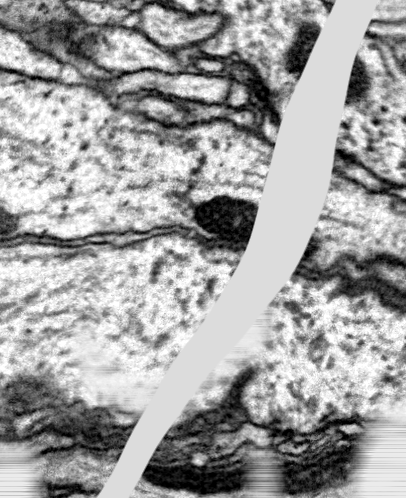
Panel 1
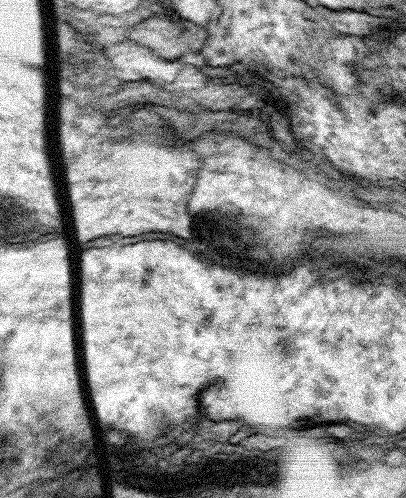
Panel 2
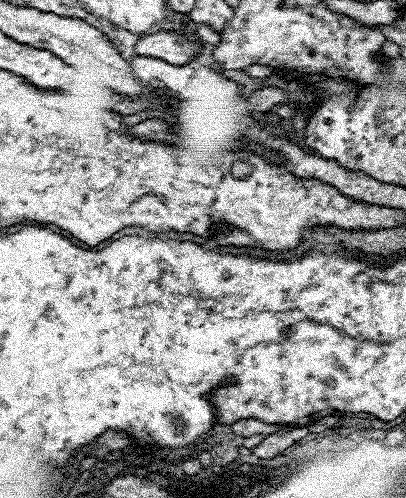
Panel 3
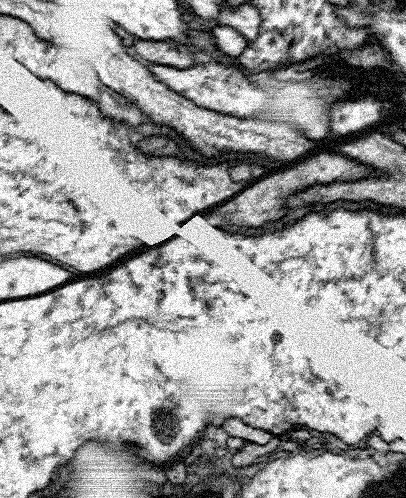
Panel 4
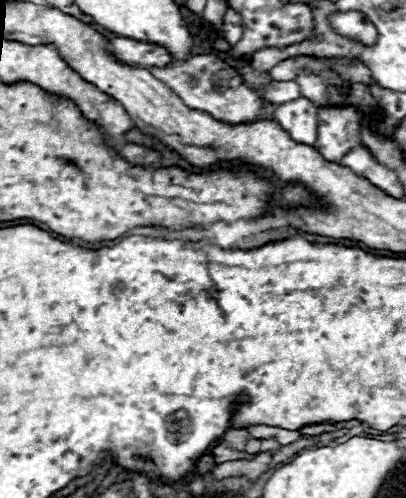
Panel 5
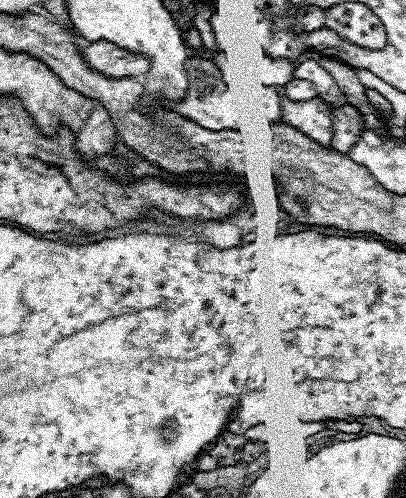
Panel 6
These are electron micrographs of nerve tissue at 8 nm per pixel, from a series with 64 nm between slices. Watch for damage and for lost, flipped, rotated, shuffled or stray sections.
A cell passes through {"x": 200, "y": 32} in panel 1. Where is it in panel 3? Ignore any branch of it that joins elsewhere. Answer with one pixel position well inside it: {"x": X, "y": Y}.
{"x": 167, "y": 46}

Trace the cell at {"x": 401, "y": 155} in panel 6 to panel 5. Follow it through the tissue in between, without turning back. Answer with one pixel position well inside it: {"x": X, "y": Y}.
{"x": 361, "y": 162}

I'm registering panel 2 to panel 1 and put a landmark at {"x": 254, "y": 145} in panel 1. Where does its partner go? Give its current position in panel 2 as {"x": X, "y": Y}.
{"x": 264, "y": 148}

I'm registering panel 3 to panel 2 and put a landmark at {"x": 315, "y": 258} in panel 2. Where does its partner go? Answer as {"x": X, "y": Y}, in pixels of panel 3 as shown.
{"x": 327, "y": 253}

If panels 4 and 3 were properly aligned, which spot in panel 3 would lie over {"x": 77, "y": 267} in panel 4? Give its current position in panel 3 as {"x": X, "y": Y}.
{"x": 81, "y": 237}

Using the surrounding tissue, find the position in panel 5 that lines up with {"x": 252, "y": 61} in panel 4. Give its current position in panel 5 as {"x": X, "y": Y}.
{"x": 232, "y": 57}

